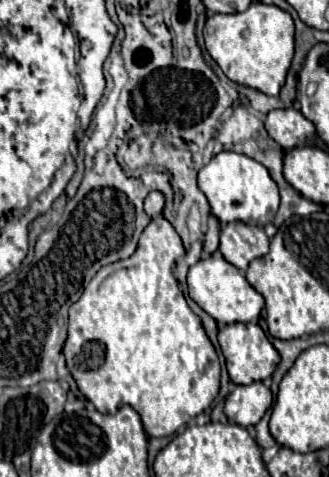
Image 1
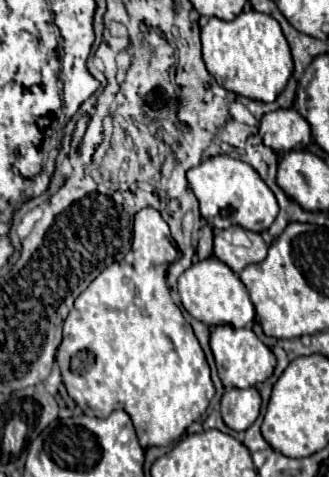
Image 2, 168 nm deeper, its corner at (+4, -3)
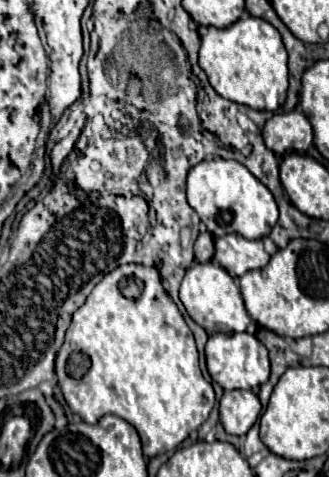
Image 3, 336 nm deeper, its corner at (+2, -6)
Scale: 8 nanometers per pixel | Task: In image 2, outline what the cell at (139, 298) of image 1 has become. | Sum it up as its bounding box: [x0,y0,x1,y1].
[56,207,214,447]

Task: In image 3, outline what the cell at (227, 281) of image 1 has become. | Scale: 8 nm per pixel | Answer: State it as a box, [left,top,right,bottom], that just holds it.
[180,262,250,334]

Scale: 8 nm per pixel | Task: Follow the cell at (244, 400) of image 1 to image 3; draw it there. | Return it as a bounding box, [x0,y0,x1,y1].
[220,390,262,436]

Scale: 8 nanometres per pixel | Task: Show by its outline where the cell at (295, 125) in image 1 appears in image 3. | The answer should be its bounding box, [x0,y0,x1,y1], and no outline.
[262,110,312,154]

